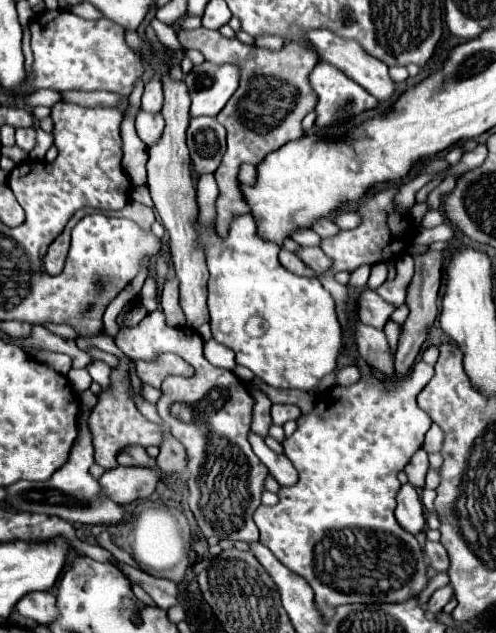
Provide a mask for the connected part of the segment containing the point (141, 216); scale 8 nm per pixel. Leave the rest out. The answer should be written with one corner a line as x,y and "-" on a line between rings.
130,200
122,210
118,210
118,212
108,212
108,214
110,214
110,216
130,216
130,220
134,220
134,222
136,222
140,228
144,228
144,230
150,230
150,226
152,226
154,220
156,220
152,208
148,208
148,206
140,204
140,202
134,202
134,200

